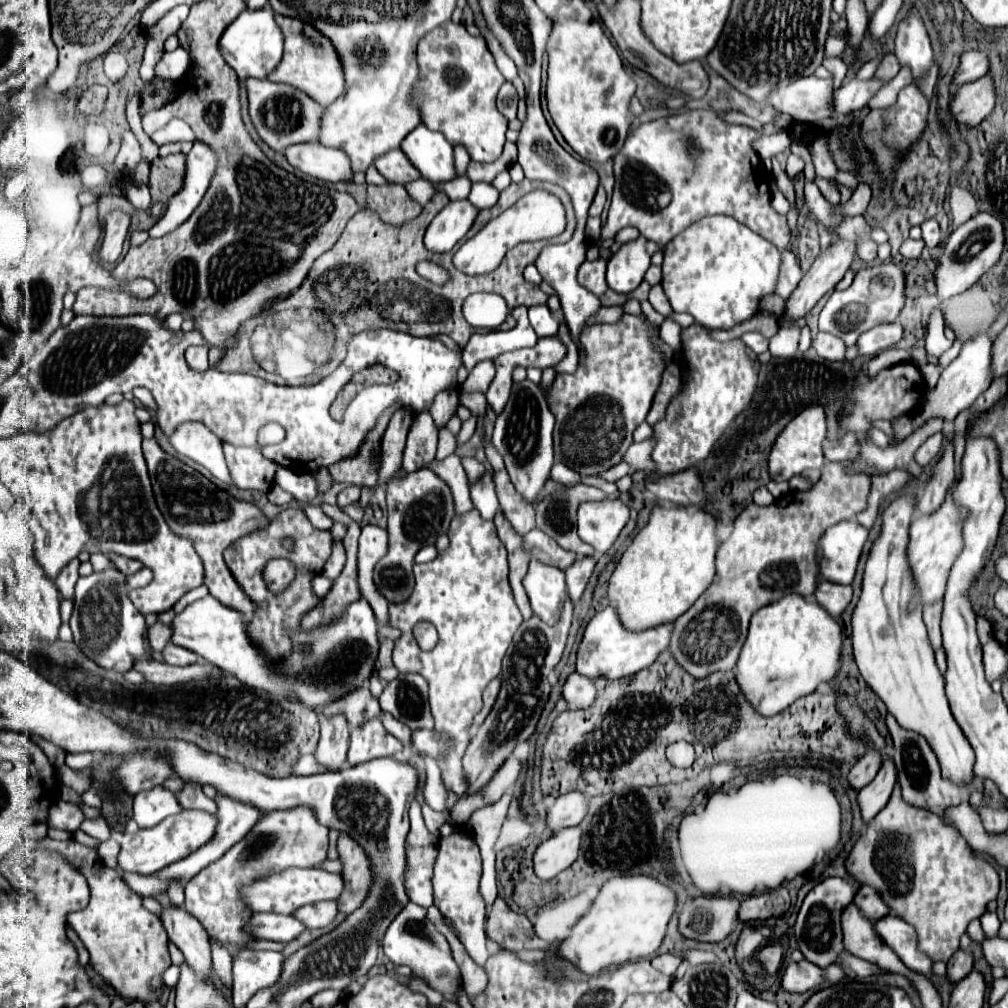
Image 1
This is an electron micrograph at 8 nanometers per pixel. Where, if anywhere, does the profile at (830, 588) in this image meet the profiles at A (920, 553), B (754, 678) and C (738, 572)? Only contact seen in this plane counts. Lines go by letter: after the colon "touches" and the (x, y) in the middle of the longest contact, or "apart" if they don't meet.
A: apart
B: touches (824, 608)
C: touches (814, 588)

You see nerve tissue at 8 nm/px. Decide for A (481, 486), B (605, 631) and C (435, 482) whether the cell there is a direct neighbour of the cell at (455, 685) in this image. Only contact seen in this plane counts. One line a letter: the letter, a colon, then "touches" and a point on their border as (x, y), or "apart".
A: touches (481, 515)
B: apart
C: touches (410, 592)

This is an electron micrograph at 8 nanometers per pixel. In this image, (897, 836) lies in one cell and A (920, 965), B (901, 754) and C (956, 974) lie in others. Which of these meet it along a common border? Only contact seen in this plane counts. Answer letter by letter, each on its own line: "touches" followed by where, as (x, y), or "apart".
A: touches (915, 934)
B: touches (915, 805)
C: touches (952, 954)

